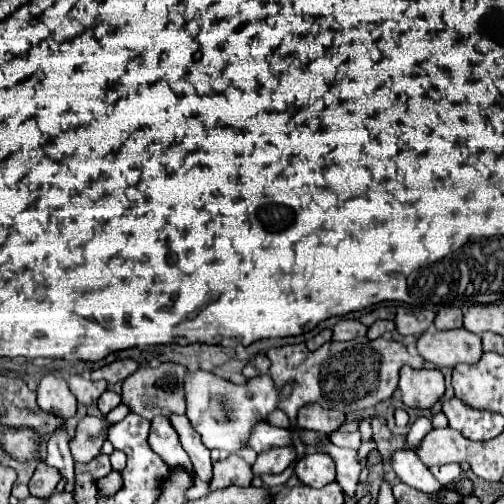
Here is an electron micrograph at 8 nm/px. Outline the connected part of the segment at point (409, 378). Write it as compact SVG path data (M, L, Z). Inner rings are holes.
M404 366L400 370L400 390L402 390L402 402L410 408L432 408L444 394L444 376L440 370L428 370L420 368L414 370L410 366Z

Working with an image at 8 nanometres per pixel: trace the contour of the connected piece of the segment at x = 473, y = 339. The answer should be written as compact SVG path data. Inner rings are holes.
M458 328L446 332L424 332L418 338L418 352L426 362L434 366L450 366L456 364L476 364L482 358L482 340L480 336Z

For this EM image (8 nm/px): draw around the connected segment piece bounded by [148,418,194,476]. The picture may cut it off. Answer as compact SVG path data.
M154 418L152 428L150 428L150 438L148 438L152 450L164 458L164 462L174 470L174 468L184 468L188 474L194 476L192 462L184 448L180 446L178 434L172 428L168 418Z

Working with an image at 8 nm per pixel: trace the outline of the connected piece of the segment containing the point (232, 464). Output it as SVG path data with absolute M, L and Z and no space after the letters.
M230 454L224 460L214 462L214 478L210 482L210 490L220 490L228 486L250 486L254 474L252 466L242 460L238 454Z

